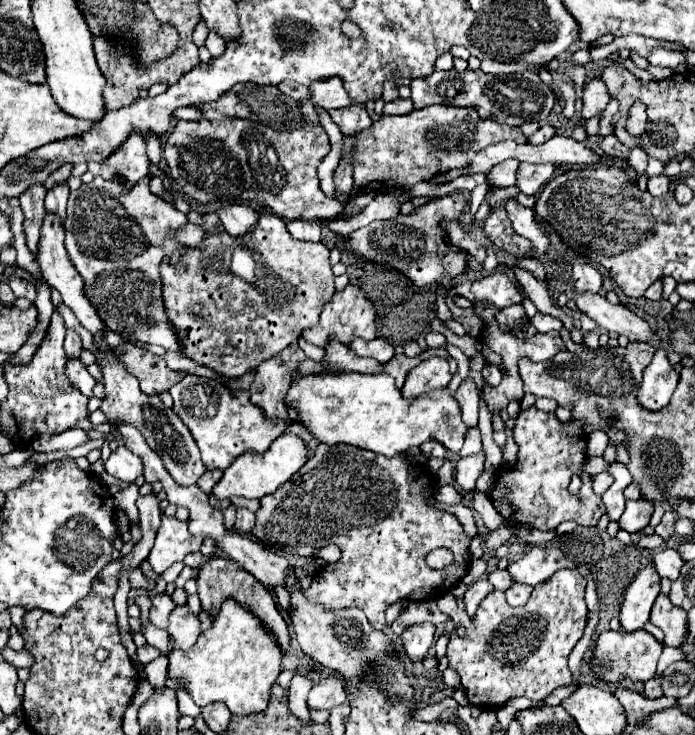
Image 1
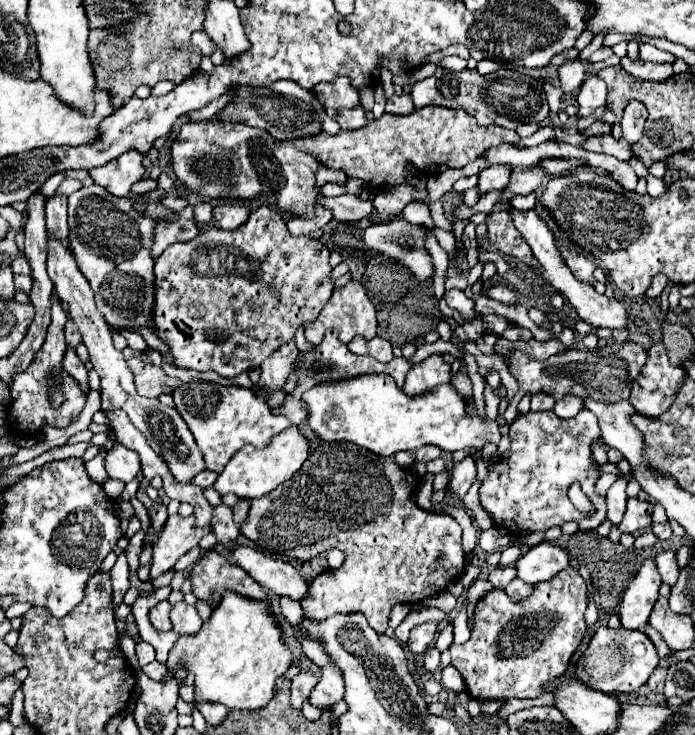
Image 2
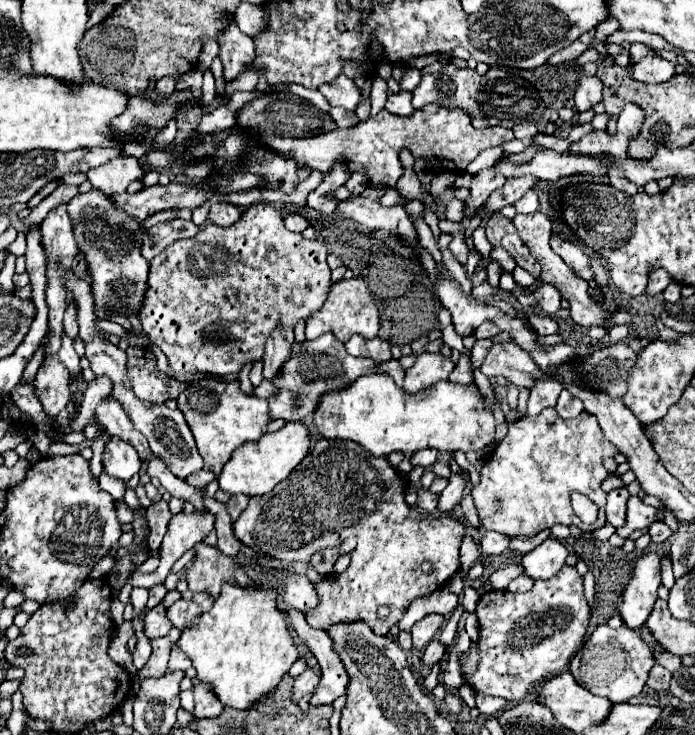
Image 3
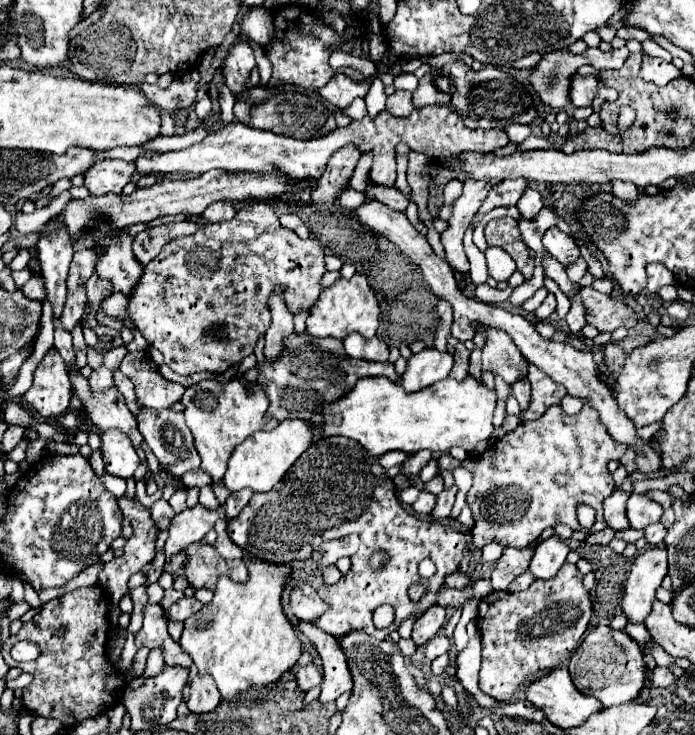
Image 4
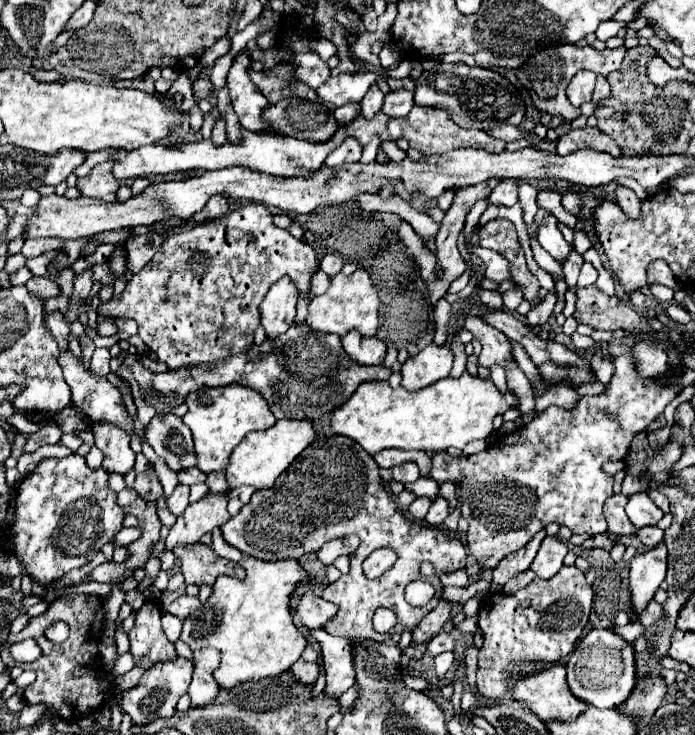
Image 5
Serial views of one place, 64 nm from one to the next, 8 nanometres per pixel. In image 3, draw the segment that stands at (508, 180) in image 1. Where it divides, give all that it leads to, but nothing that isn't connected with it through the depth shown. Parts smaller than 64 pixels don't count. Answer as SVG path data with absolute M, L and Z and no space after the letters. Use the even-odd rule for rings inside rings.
M492 168L480 170L470 186L472 196L466 200L466 216L474 216L474 210L486 202L488 194L492 194L496 188L500 188L500 184L504 184L504 176L500 176L498 172L492 172Z

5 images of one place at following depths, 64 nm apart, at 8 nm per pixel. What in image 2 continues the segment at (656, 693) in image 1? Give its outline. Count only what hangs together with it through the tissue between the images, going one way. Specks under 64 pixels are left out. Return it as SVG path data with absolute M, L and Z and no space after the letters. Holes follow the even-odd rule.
M656 668L648 680L648 688L654 692L662 692L664 690L664 682L666 682L666 670L664 668Z

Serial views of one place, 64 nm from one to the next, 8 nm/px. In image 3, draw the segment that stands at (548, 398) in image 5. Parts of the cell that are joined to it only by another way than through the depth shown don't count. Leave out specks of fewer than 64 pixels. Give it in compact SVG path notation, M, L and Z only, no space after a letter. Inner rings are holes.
M545 376L536 379L534 388L530 390L528 414L530 414L530 416L536 416L536 414L540 414L544 408L556 406L556 400L558 400L558 394L560 394L560 392L562 392L560 382L550 380Z

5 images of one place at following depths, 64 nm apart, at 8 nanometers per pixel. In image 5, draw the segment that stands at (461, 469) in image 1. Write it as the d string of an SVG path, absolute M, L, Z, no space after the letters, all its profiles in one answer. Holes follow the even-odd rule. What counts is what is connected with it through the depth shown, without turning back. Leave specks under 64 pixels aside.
M438 496L434 502L432 502L432 508L428 510L428 514L426 514L426 522L430 524L430 526L440 526L444 520L446 520L446 516L448 516L448 500L444 500L442 496Z

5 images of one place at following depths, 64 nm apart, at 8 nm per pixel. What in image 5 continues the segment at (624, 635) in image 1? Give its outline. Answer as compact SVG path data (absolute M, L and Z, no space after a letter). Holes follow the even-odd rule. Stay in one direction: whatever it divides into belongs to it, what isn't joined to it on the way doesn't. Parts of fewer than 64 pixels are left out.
M608 628L590 630L570 654L566 670L572 694L596 708L616 708L636 688L636 652L630 642Z

